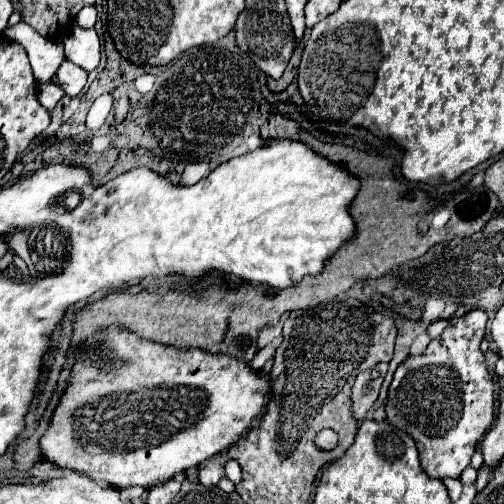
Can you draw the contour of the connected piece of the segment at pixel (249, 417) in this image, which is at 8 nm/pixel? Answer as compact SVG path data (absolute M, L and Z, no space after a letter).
M111 324L77 348L69 384L51 414L39 448L47 462L85 474L95 482L105 482L119 490L131 486L153 488L235 444L257 414L263 412L267 396L267 380L259 372L251 372L243 360L211 356L199 348L163 346Z

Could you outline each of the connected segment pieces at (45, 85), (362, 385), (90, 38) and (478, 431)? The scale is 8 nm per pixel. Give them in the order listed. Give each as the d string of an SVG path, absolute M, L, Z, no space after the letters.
M39 82L39 92L37 92L37 98L39 102L47 108L47 110L53 110L55 104L63 98L63 88L59 88L59 84L55 82Z
M377 364L375 368L369 368L357 376L353 384L353 414L357 420L363 422L367 412L375 404L385 374L387 374L387 364Z
M75 22L69 28L69 34L63 38L65 56L87 72L99 66L101 42L93 28L81 28Z
M471 310L461 318L451 318L449 326L443 330L441 336L429 342L423 354L409 356L399 370L393 376L393 382L389 386L389 402L387 402L387 420L395 424L397 428L405 430L413 436L419 460L423 470L431 478L459 478L461 472L469 466L471 456L475 452L477 440L491 428L495 418L495 398L493 398L493 378L487 370L483 352L479 348L487 326L487 314L485 310Z

